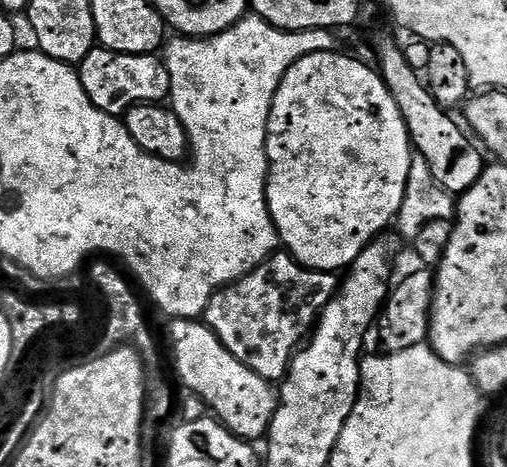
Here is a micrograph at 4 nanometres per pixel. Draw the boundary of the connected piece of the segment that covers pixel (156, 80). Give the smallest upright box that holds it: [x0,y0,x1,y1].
[79,46,171,118]

